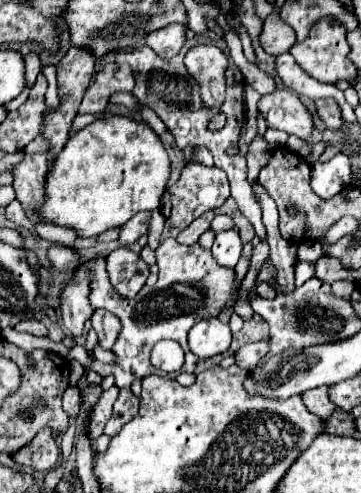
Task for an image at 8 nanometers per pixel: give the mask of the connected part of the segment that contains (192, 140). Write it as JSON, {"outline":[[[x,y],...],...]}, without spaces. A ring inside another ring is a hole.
{"outline":[[[200,36],[188,40],[180,54],[174,56],[172,60],[164,60],[160,58],[154,50],[150,50],[148,46],[140,46],[132,52],[122,52],[118,54],[118,62],[128,62],[134,70],[134,78],[136,78],[136,86],[134,86],[134,96],[144,104],[148,106],[150,110],[154,110],[160,120],[166,124],[166,128],[172,132],[174,140],[176,140],[176,146],[182,150],[184,146],[204,146],[212,152],[214,156],[214,166],[224,170],[228,174],[228,180],[230,180],[230,190],[232,190],[232,198],[236,200],[236,206],[238,210],[252,222],[256,234],[260,238],[266,238],[266,228],[262,224],[262,210],[252,194],[252,186],[248,184],[246,180],[246,158],[242,154],[236,154],[236,156],[228,156],[226,154],[226,148],[238,140],[240,136],[240,128],[244,124],[244,76],[242,72],[234,66],[232,58],[230,58],[230,52],[228,52],[228,46],[222,46],[222,52],[228,56],[228,70],[226,70],[226,100],[220,108],[204,108],[202,102],[200,102],[200,92],[198,92],[198,82],[194,82],[194,78],[186,72],[186,66],[182,62],[184,54],[192,48],[192,46],[198,46],[198,44],[204,44],[204,40],[200,40]],[[218,112],[224,112],[228,122],[222,130],[218,132],[210,132],[206,130],[206,124],[210,122],[210,118]]]}

